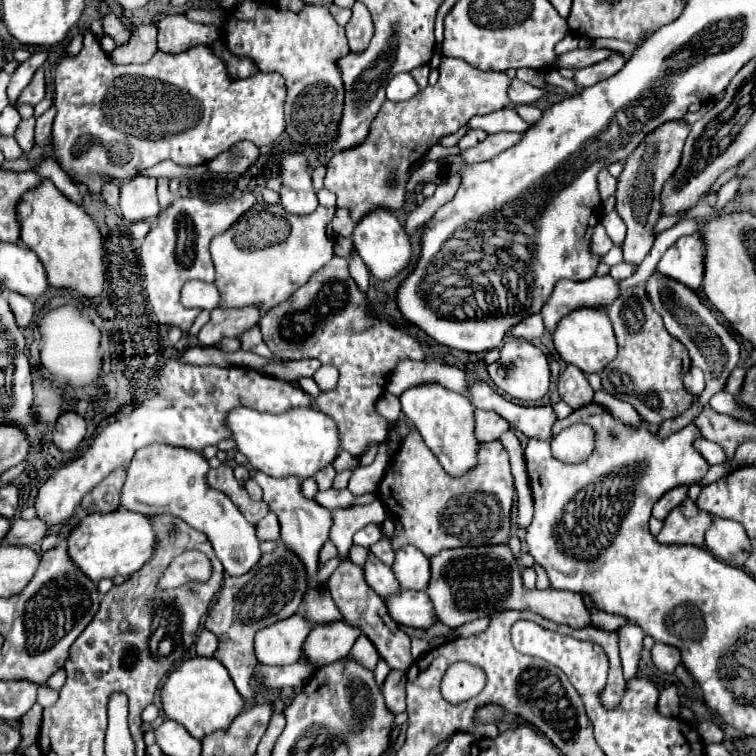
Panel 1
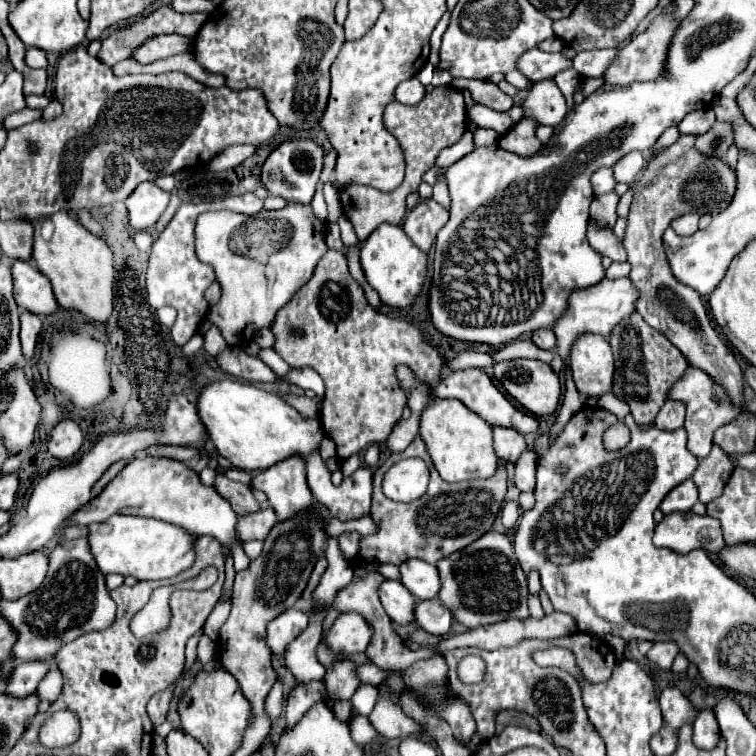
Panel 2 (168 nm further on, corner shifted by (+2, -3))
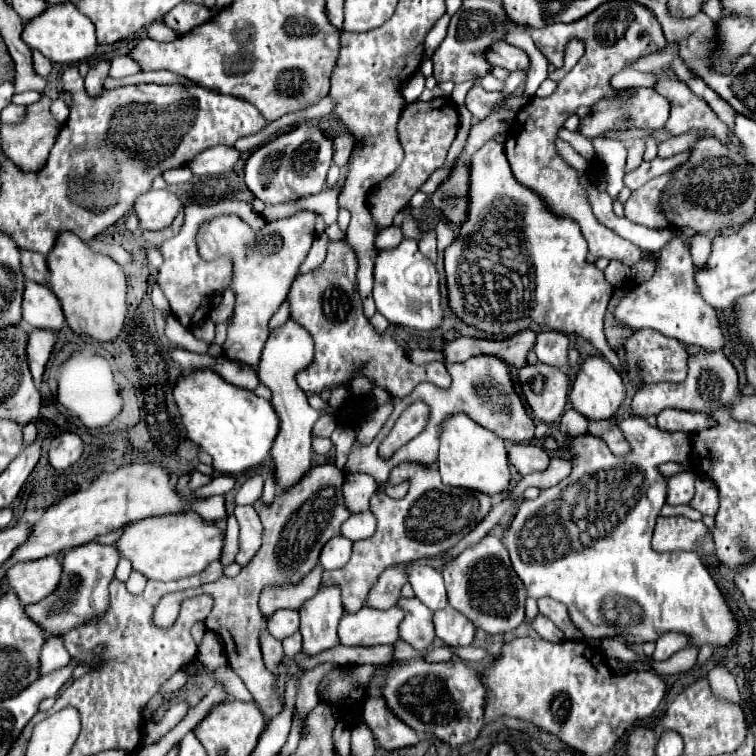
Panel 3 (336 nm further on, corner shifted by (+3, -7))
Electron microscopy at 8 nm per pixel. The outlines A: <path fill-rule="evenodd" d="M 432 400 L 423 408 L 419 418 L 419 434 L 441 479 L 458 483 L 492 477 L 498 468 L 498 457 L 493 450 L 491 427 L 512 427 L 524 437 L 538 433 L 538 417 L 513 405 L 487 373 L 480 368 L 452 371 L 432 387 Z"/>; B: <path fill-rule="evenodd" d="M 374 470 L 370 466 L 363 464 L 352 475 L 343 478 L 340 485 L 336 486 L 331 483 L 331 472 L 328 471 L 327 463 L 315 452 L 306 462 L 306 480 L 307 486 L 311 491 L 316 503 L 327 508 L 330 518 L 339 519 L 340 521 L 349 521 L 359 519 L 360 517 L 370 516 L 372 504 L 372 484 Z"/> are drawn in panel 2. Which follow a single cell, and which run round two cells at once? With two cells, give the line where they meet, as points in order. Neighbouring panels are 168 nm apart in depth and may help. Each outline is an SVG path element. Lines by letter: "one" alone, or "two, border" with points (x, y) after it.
A: two, border (433, 399), (435, 397), (456, 397), (491, 426)
B: one

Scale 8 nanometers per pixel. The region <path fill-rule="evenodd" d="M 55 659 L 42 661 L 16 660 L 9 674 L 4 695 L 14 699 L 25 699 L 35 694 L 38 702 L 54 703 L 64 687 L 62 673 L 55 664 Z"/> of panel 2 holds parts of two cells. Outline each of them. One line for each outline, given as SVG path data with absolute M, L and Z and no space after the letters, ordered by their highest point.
M55 659L42 661L16 660L9 674L4 695L14 699L25 699L26 696L35 694L39 682L44 679L50 665L55 663Z
M51 664L46 676L41 679L35 691L38 702L49 701L49 703L54 703L60 697L63 687L62 673L55 664Z

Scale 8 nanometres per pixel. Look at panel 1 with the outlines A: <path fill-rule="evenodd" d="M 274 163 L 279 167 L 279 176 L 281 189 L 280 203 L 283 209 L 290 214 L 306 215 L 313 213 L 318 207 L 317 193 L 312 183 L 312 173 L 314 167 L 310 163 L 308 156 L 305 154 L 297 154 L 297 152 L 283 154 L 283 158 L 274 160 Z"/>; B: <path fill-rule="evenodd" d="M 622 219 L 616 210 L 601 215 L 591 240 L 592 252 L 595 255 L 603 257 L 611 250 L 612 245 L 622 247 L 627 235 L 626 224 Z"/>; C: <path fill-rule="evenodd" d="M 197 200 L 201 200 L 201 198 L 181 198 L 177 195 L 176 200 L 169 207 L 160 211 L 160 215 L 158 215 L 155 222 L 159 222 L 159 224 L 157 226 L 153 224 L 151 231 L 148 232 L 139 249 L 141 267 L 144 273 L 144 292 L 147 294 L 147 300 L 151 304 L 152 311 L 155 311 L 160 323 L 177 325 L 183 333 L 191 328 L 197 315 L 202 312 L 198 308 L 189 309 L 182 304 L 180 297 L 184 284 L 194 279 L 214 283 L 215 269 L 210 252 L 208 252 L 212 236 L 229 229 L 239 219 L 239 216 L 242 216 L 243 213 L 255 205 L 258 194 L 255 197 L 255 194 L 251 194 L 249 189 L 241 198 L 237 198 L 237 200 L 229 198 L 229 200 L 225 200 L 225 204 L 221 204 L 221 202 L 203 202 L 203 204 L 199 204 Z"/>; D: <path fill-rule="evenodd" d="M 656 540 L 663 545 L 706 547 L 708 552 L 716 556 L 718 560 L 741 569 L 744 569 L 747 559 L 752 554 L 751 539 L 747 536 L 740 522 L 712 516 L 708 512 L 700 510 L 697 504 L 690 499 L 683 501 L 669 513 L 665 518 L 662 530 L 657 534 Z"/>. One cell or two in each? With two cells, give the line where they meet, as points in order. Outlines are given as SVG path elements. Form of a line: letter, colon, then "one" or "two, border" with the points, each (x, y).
A: one
B: two, border (600, 220), (606, 235), (613, 244)
C: one
D: two, border (712, 516), (710, 525), (705, 532), (704, 546)

